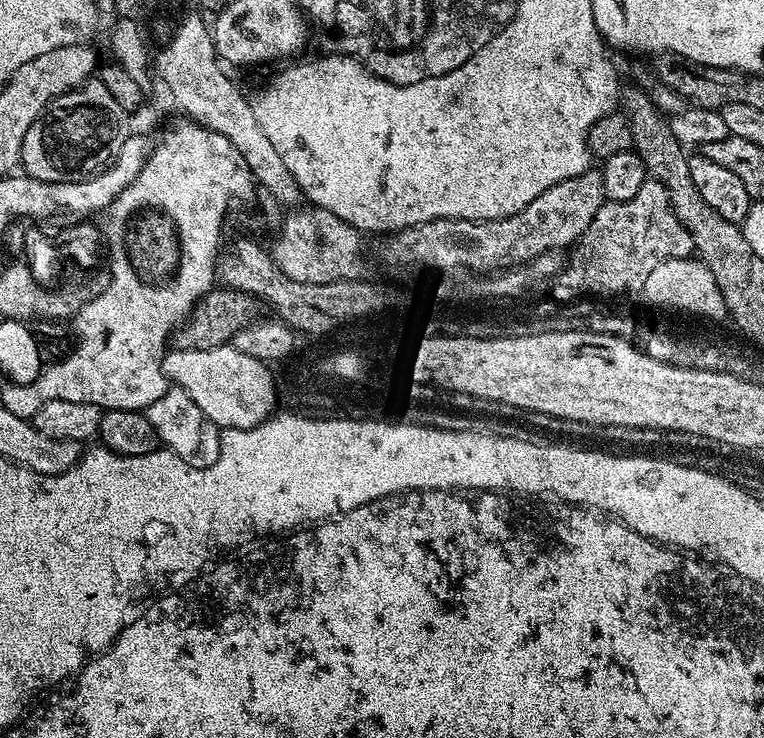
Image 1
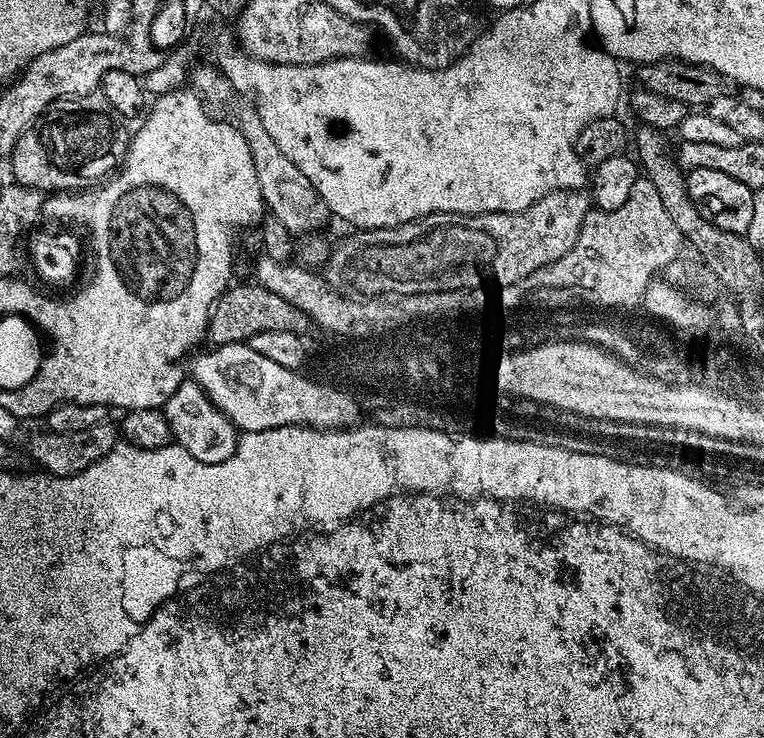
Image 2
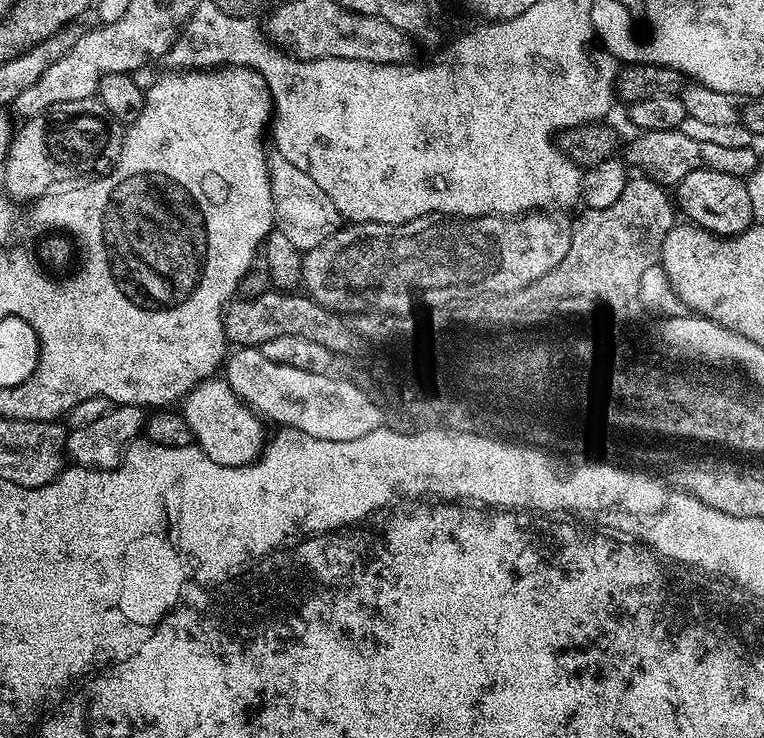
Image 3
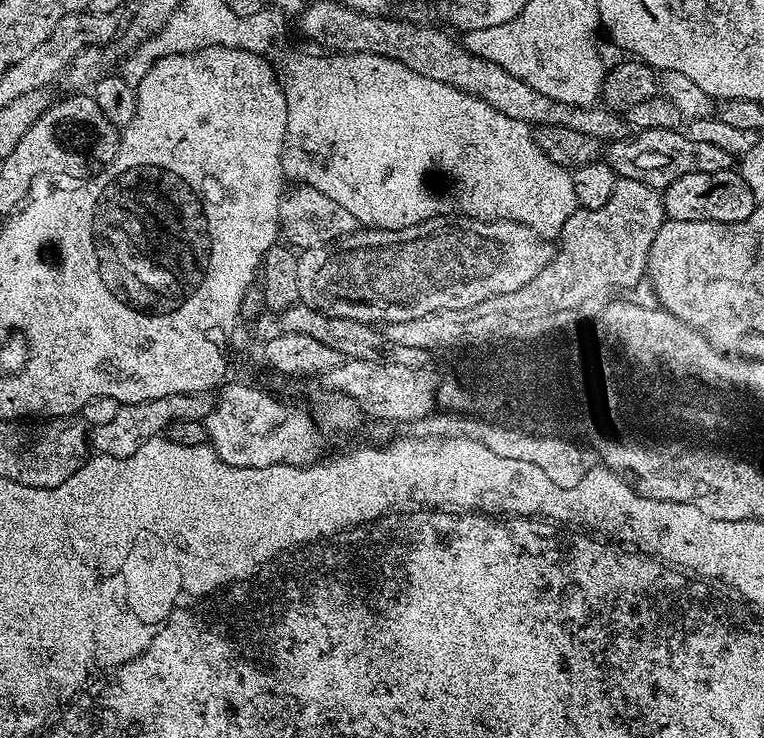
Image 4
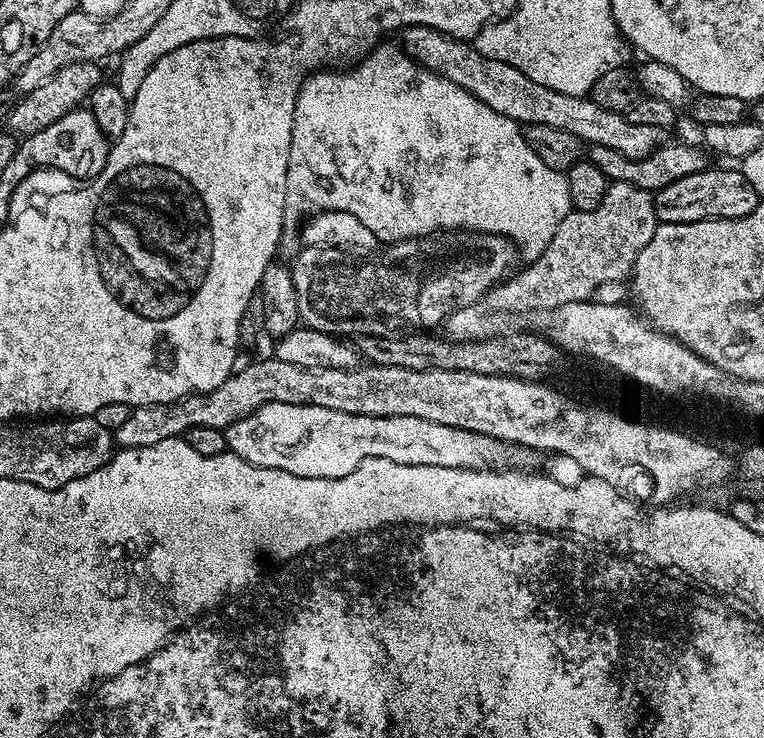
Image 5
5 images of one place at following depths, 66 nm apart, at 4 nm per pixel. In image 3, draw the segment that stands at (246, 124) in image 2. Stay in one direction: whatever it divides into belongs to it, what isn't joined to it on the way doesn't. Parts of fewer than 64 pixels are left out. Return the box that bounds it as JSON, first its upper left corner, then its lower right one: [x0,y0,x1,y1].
[268,154,342,253]

